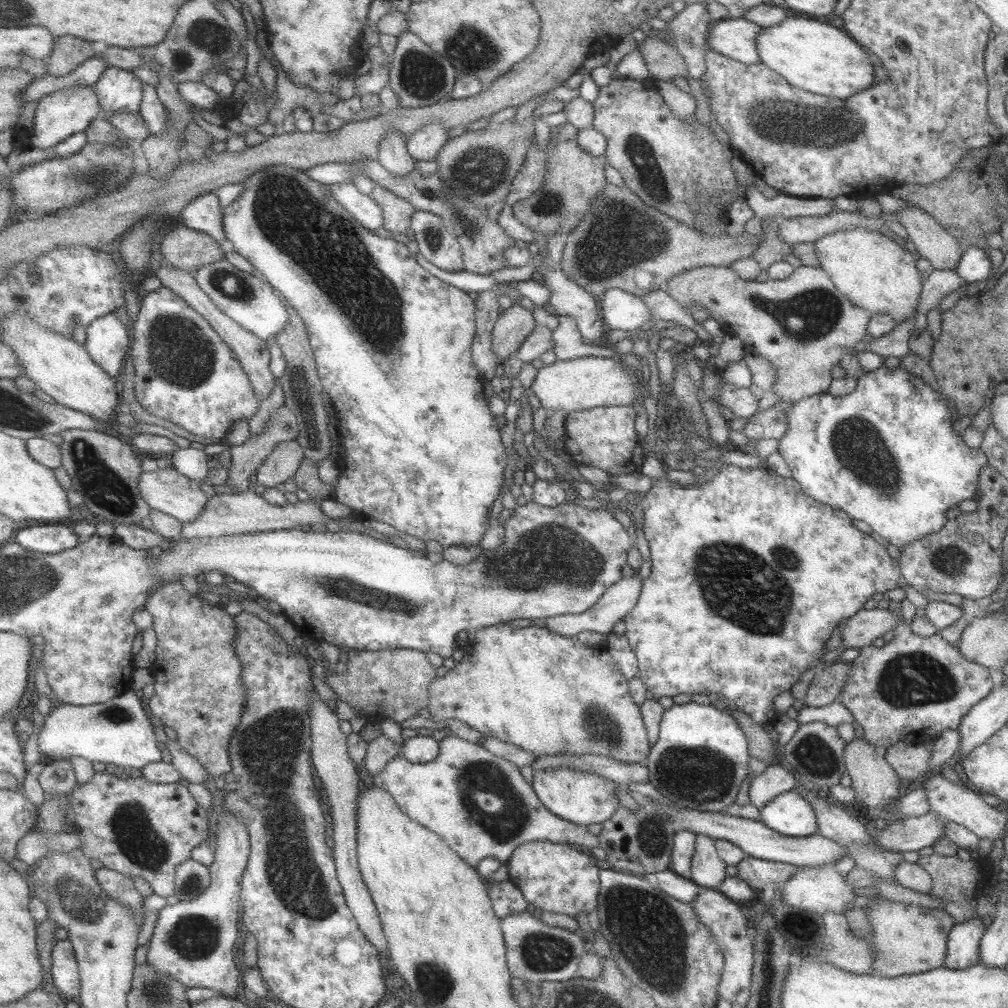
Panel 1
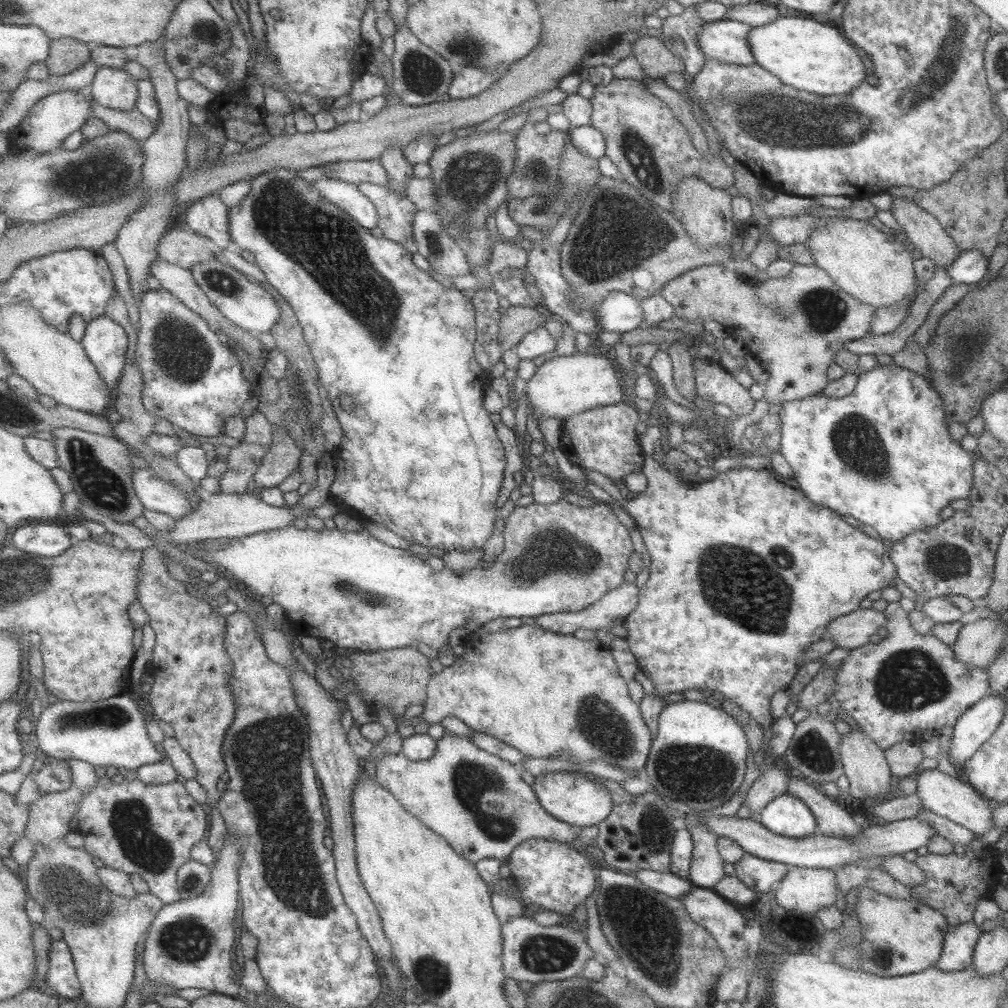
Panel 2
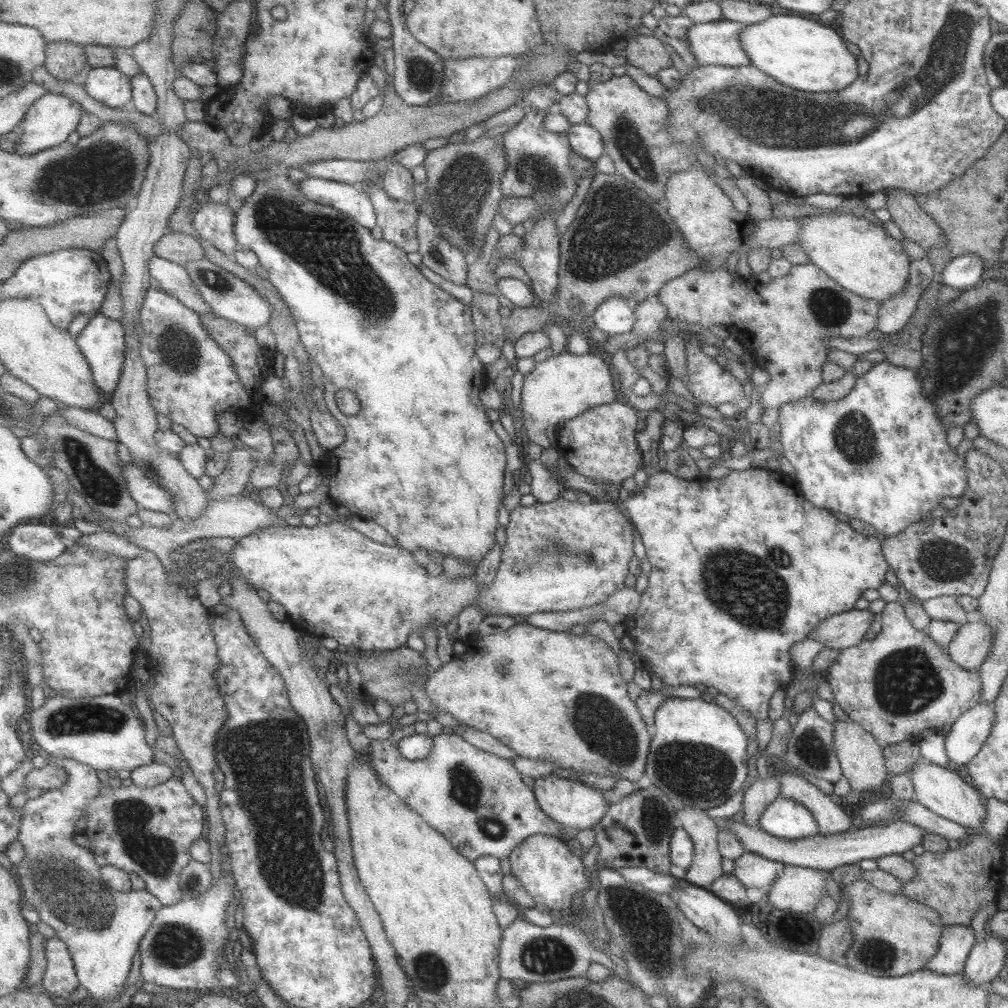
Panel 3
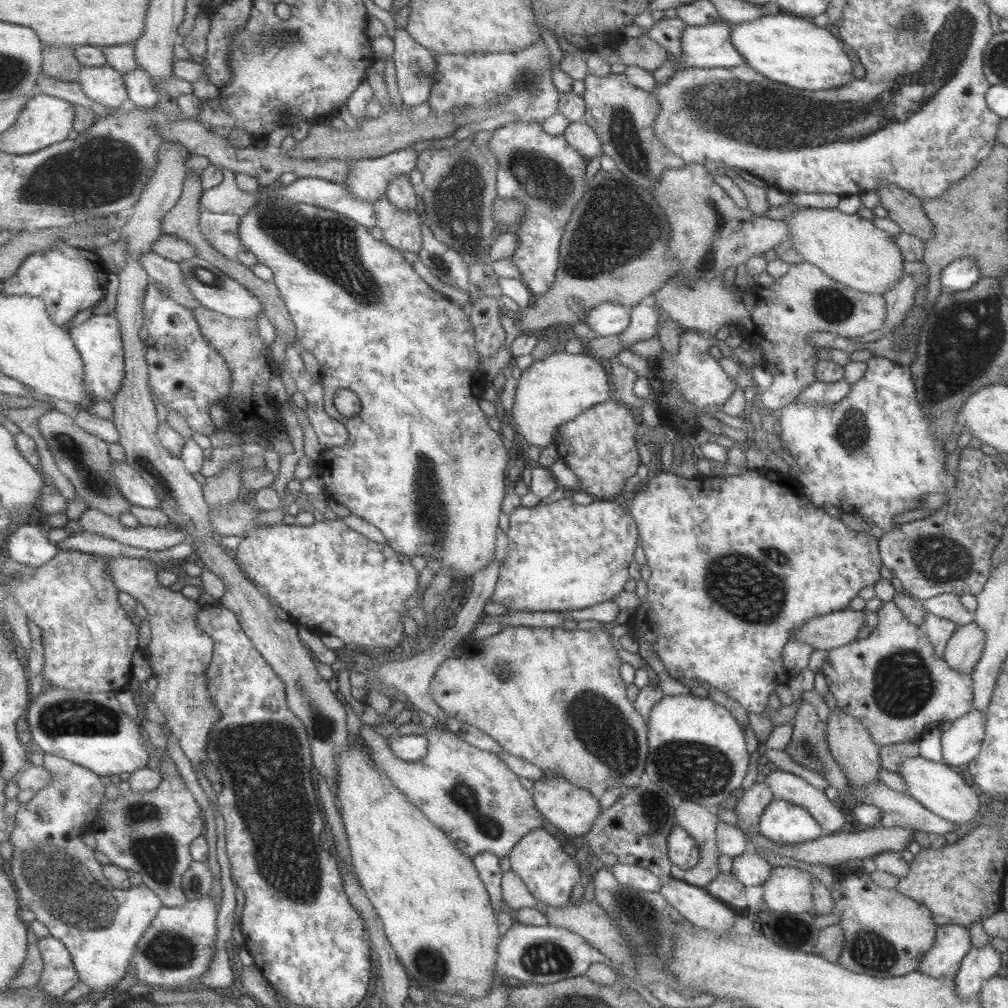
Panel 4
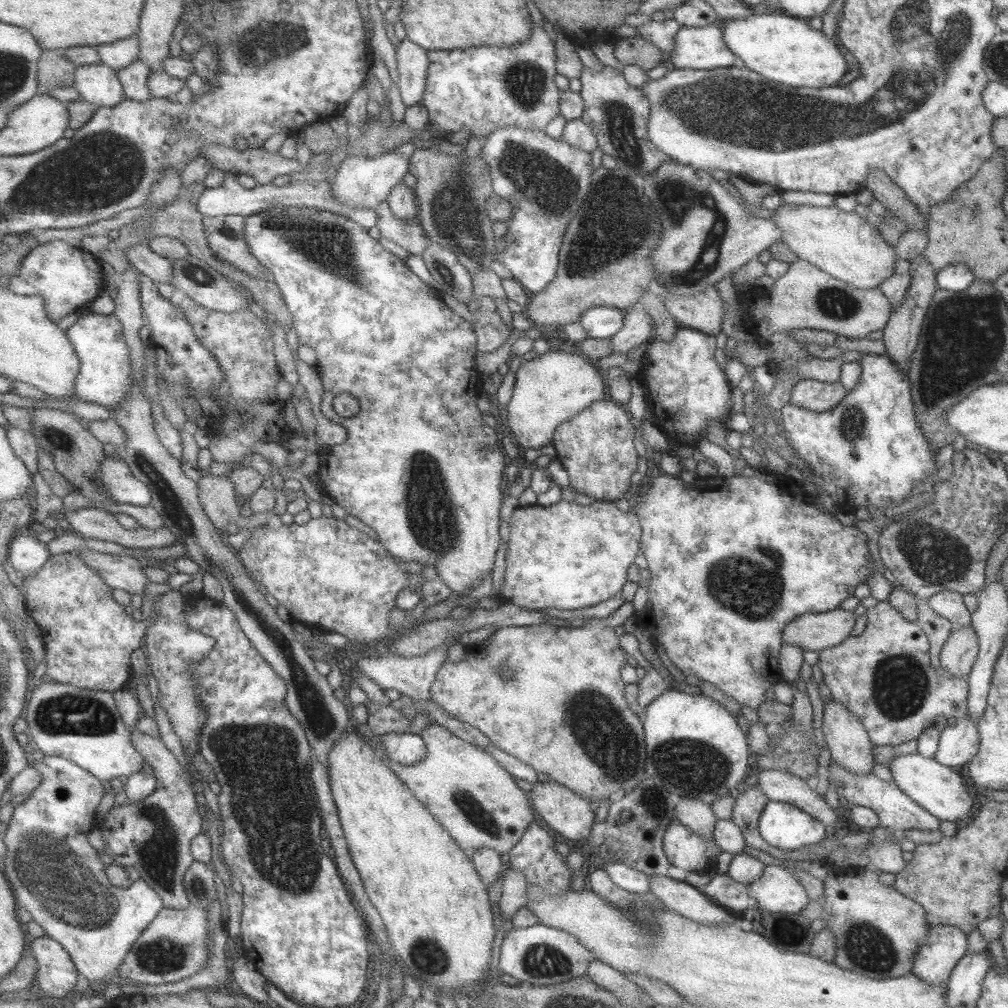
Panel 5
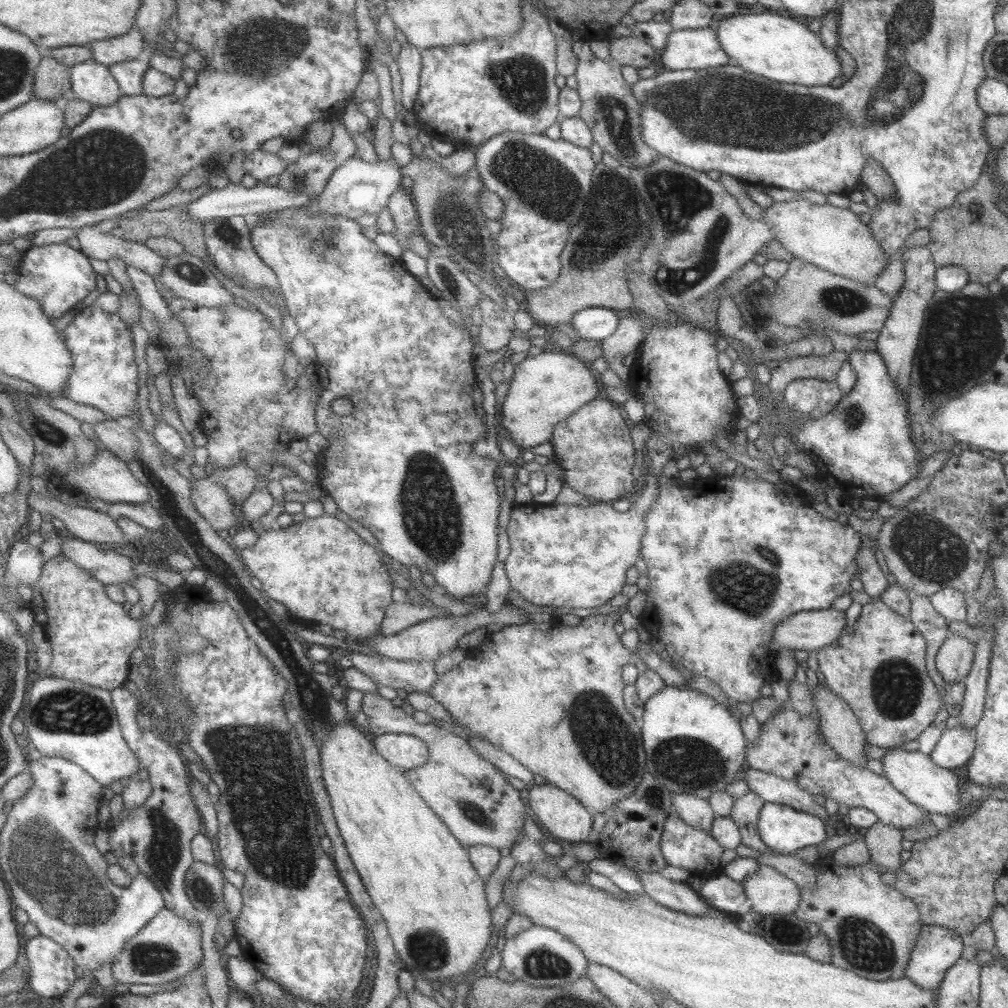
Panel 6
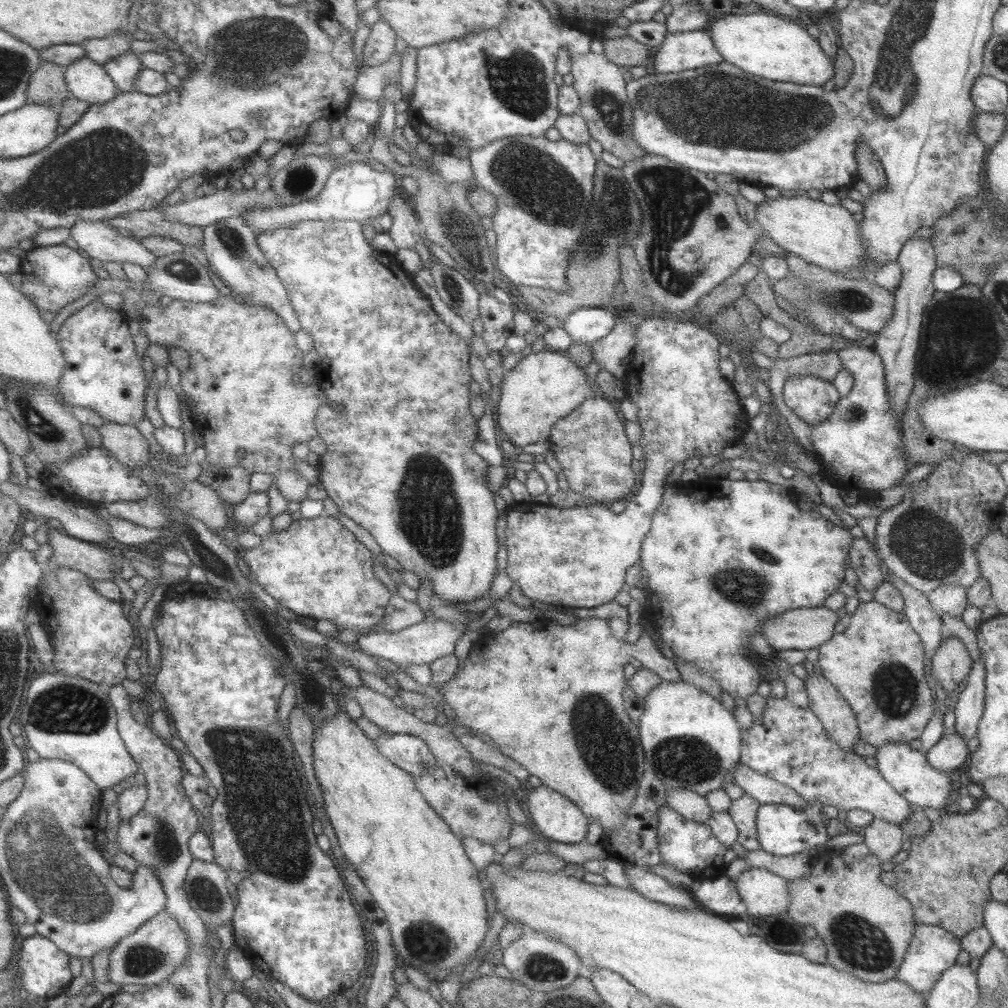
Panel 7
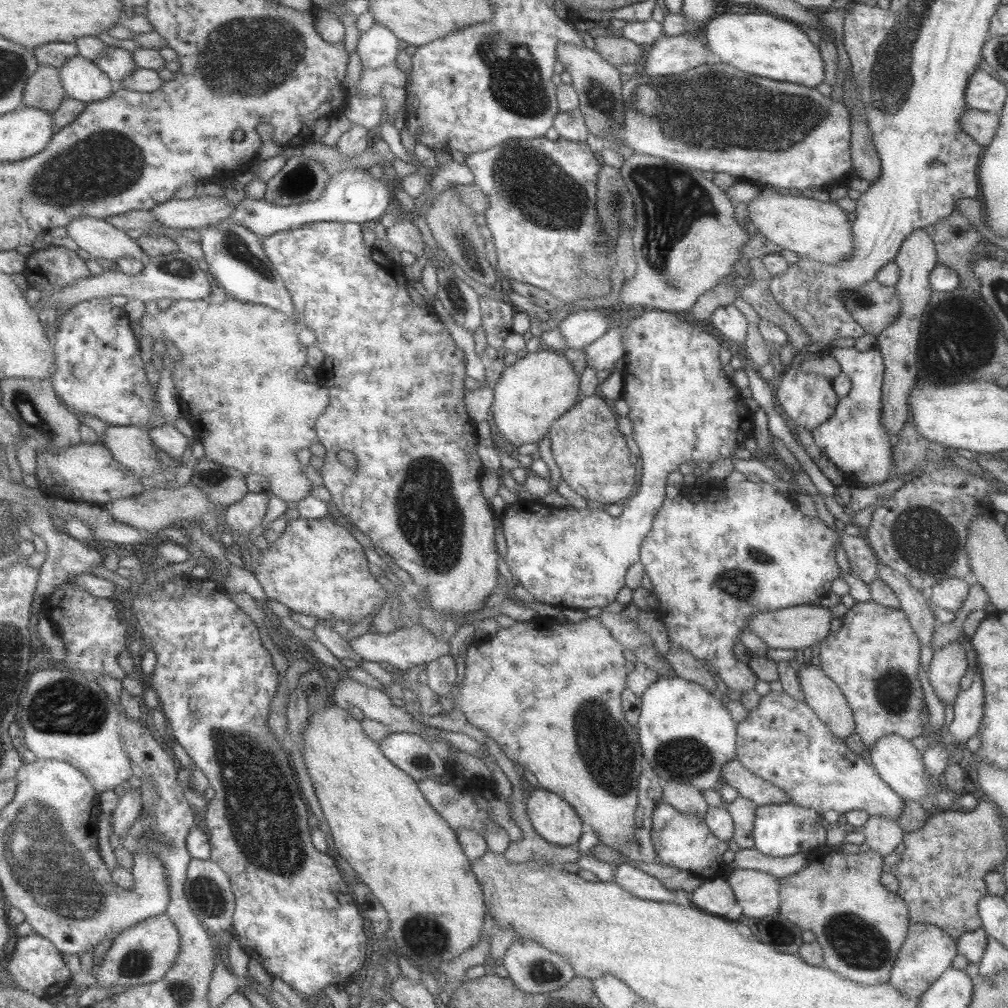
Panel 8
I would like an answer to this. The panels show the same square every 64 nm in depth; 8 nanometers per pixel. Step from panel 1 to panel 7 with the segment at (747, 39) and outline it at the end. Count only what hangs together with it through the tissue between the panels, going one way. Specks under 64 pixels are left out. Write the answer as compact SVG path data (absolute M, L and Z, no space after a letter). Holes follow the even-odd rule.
M707 28L667 33L652 57L655 73L689 71L721 62Z

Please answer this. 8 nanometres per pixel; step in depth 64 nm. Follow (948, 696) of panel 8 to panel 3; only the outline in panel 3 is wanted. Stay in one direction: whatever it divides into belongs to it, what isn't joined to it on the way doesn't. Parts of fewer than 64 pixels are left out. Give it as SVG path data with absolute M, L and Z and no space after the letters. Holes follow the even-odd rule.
M983 621L965 622L959 626L953 640L949 641L947 655L962 669L977 671L991 650L991 640L991 626Z

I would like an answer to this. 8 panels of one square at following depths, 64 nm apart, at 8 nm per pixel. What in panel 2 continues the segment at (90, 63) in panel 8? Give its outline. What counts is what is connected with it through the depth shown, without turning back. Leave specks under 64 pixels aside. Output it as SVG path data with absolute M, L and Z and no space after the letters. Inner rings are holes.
M100 67L88 92L107 108L133 110L140 95L139 79L124 68Z

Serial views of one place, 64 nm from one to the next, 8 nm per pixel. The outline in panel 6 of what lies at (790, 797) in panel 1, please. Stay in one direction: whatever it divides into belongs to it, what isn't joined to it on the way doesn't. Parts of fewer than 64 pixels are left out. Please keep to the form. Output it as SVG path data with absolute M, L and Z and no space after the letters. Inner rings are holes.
M764 802L759 810L757 831L760 840L769 847L772 852L782 855L791 855L804 846L817 845L825 841L825 822L819 816L813 816L809 812L795 810L790 806Z

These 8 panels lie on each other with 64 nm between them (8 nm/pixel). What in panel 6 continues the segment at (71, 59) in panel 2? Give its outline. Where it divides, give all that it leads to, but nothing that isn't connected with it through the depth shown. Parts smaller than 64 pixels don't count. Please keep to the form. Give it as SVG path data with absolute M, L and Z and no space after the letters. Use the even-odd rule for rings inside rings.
M45 54L36 74L33 99L55 101L71 90L71 67Z

